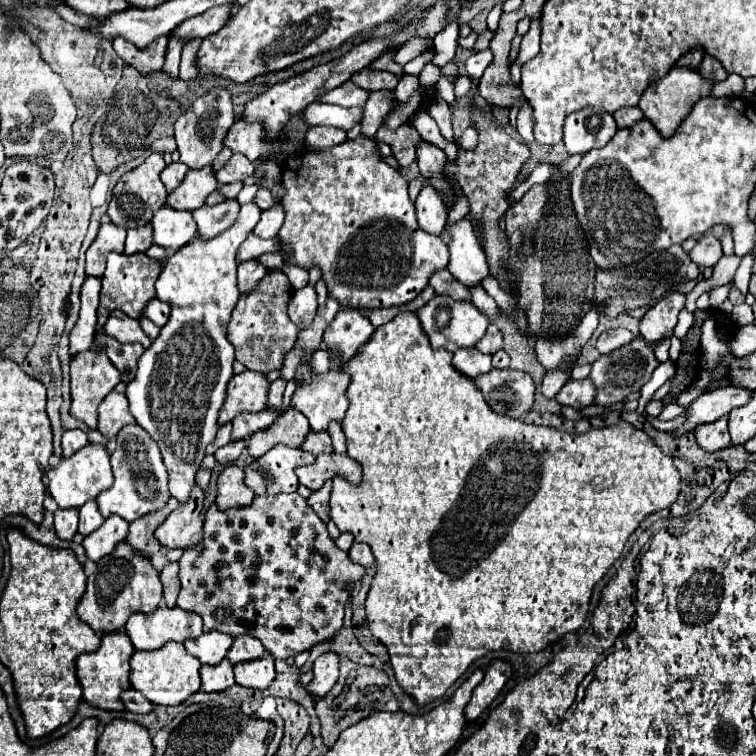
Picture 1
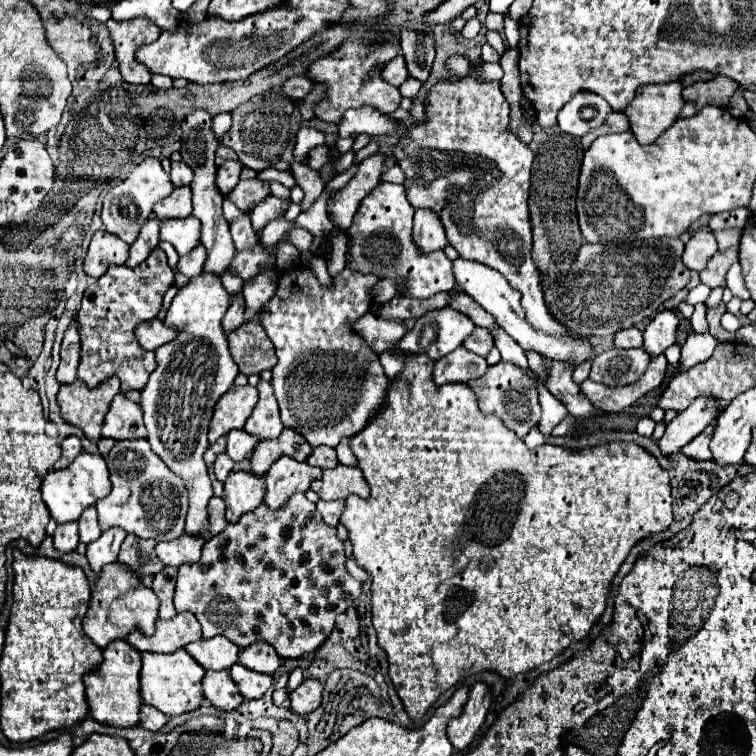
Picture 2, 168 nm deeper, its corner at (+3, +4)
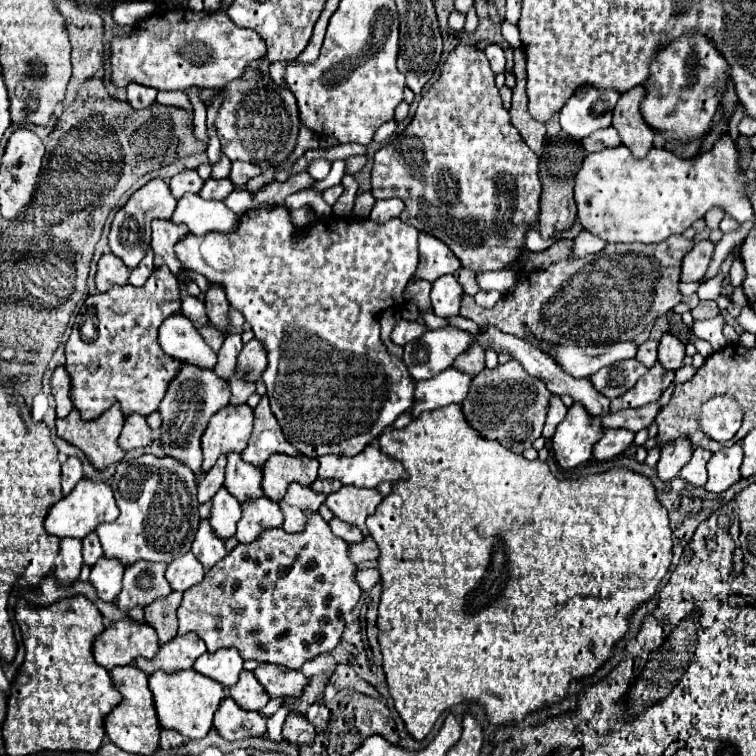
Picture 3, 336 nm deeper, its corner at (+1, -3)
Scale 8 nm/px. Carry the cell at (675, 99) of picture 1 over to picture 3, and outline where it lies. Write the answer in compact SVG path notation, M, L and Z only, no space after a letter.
M636 86L620 94L620 100L614 108L614 120L612 120L612 126L618 130L622 144L628 146L636 158L644 158L648 154L656 132L644 120L640 110L640 104L646 96L644 92L646 92L644 86Z

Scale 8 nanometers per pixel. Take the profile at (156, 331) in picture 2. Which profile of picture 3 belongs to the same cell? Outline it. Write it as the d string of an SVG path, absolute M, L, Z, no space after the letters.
M174 312L162 322L158 332L158 344L168 356L188 360L200 368L214 368L216 364L216 354L210 350L210 346L202 340L198 330L182 312Z

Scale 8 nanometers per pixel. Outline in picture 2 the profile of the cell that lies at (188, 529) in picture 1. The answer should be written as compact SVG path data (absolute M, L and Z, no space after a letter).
M184 533L180 539L170 541L170 543L158 543L156 545L156 555L160 561L168 567L180 567L180 565L194 565L198 561L200 551L202 551L204 541L200 537L192 537Z

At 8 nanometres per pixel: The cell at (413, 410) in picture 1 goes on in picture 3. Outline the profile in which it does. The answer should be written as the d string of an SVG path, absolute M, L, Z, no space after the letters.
M456 404L456 408L422 412L402 430L389 428L378 437L377 442L378 448L386 456L398 460L408 472L408 480L392 482L392 492L382 500L376 512L368 516L366 528L380 550L380 556L376 558L382 584L378 608L378 642L384 654L386 682L408 734L416 740L426 738L438 716L462 700L478 700L494 724L518 724L528 712L534 712L546 702L556 702L558 698L566 696L570 680L592 676L596 668L602 666L608 656L612 656L614 644L628 632L630 612L654 596L658 584L670 568L672 530L668 526L668 512L660 504L652 480L640 472L614 466L602 474L590 474L576 480L558 480L546 462L526 460L522 454L504 448L498 440L486 440L480 436L468 424L468 420L464 420L460 404Z

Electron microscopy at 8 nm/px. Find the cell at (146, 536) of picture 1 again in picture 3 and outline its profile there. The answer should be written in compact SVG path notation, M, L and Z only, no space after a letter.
M138 560L130 564L124 572L124 586L118 594L118 606L120 610L130 610L136 604L144 606L152 600L166 596L172 592L170 584L164 578L166 564L164 562L146 562Z

